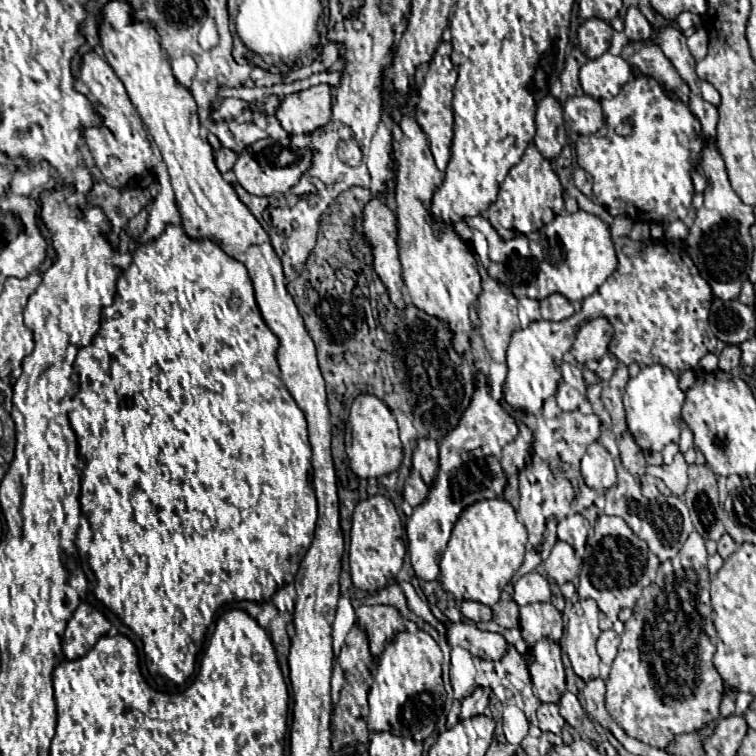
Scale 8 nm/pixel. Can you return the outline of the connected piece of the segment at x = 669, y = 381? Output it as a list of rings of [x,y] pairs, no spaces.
[[[661,364],[643,366],[641,372],[627,382],[625,394],[623,394],[627,426],[629,426],[629,432],[635,436],[635,442],[641,446],[641,450],[661,452],[667,444],[679,440],[679,432],[681,432],[679,422],[681,422],[683,402],[685,402],[685,392],[679,388],[675,374]]]

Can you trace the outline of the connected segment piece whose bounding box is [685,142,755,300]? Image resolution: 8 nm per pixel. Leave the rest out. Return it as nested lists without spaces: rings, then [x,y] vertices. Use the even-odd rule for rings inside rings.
[[[713,142],[703,148],[701,152],[701,168],[707,176],[705,188],[705,204],[697,210],[695,222],[687,236],[687,254],[695,262],[699,274],[709,282],[715,298],[719,300],[735,300],[739,298],[741,286],[747,280],[747,266],[751,264],[753,242],[749,228],[755,222],[753,208],[743,204],[741,198],[729,184],[725,162]]]

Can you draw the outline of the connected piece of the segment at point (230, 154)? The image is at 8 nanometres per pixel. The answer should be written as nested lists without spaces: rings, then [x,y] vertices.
[[[219,148],[215,152],[215,164],[219,172],[227,172],[235,166],[235,160],[237,160],[237,154],[233,150],[225,150],[225,148]]]

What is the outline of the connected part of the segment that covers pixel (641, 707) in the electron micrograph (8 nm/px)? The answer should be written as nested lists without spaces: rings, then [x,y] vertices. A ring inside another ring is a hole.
[[[693,532],[675,560],[677,562],[667,560],[661,564],[657,580],[643,590],[643,596],[633,608],[633,616],[625,622],[605,694],[605,708],[617,726],[623,728],[627,736],[655,748],[671,748],[677,736],[701,730],[721,718],[719,704],[723,698],[723,680],[713,666],[717,632],[713,626],[713,608],[709,596],[711,580],[707,572],[707,550],[703,538]]]

